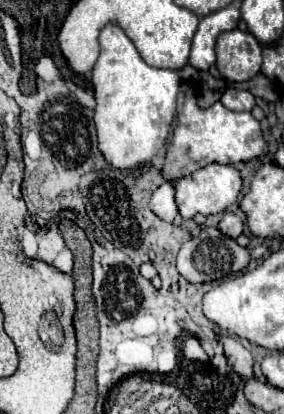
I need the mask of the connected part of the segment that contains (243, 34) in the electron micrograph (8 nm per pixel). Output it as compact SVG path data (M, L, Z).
M224 31L216 43L216 67L228 81L248 81L260 73L262 47L248 31Z

